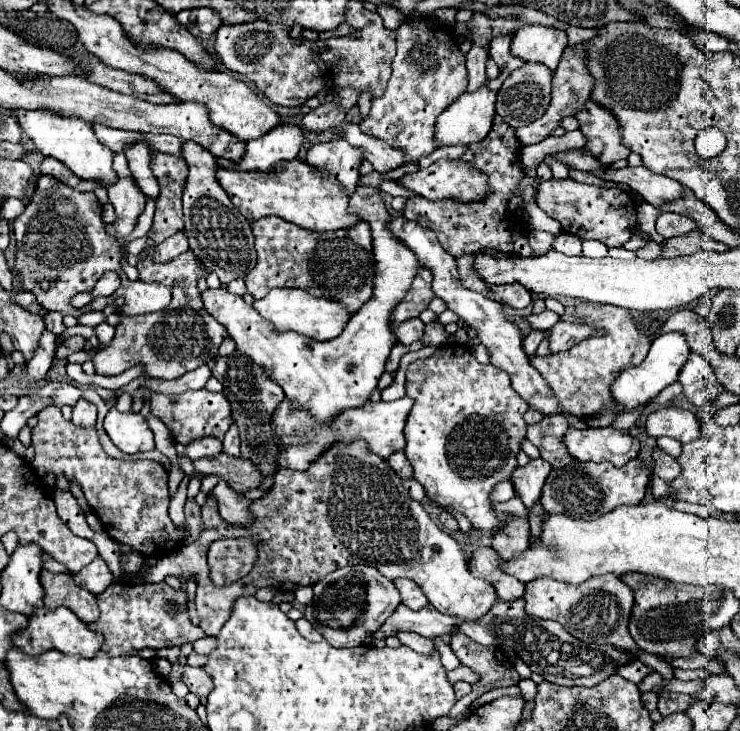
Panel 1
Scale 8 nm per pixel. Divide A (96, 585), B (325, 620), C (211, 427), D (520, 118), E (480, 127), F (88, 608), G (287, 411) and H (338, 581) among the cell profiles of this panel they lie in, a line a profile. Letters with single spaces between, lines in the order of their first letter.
A
B H
C
D
E
F
G

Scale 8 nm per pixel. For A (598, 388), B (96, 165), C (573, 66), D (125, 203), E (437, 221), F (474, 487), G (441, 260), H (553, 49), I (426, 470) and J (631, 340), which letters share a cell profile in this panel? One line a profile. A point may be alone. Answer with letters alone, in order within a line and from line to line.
A J
B
C
D
E
F I
G
H

